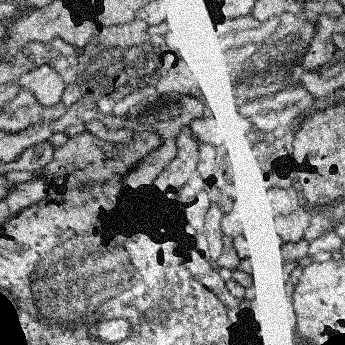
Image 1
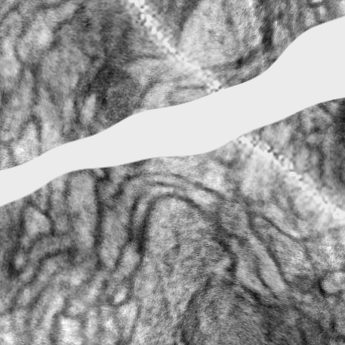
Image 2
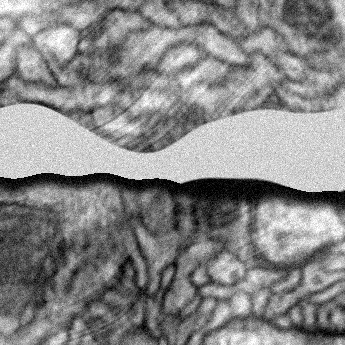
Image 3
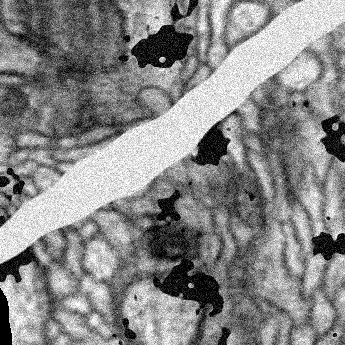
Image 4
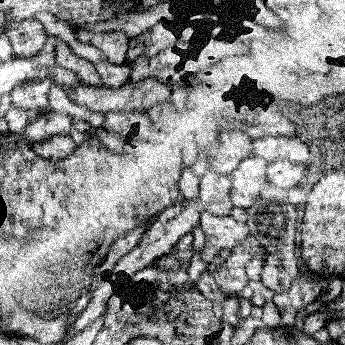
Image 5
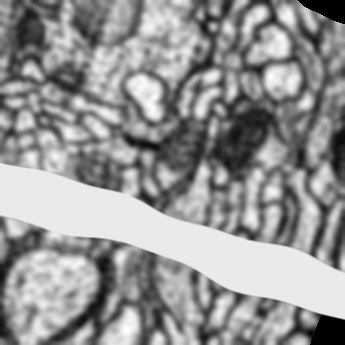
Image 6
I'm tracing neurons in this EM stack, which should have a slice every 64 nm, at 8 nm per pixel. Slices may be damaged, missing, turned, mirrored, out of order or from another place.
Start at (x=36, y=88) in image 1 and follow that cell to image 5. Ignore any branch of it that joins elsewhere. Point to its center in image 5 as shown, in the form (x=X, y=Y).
(x=115, y=46)

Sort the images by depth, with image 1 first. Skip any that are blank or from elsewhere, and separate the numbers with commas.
1, 6, 4, 3, 5, 2

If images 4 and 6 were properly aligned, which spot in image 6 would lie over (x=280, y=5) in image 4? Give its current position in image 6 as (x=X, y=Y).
(x=306, y=42)

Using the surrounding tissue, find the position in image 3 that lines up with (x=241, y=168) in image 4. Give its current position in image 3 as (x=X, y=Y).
(x=135, y=131)

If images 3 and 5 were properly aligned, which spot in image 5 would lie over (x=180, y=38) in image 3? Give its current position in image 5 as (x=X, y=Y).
(x=238, y=54)

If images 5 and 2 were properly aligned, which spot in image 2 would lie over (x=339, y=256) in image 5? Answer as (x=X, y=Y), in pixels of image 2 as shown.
(x=255, y=22)

